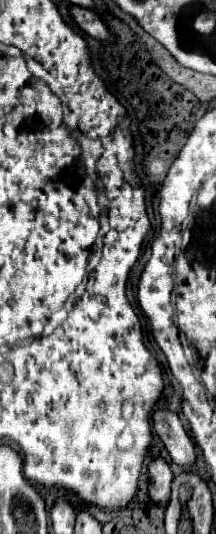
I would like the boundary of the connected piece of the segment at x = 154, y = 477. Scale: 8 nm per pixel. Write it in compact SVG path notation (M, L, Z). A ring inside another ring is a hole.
M151 456L147 470L149 470L149 482L147 482L149 498L155 504L165 504L171 494L171 482L173 482L173 472L169 464L161 456Z

